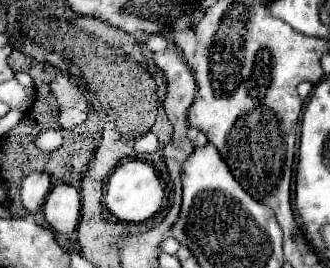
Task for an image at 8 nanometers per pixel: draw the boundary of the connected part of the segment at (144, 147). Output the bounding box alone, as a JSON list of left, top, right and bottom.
[134,133,159,154]

